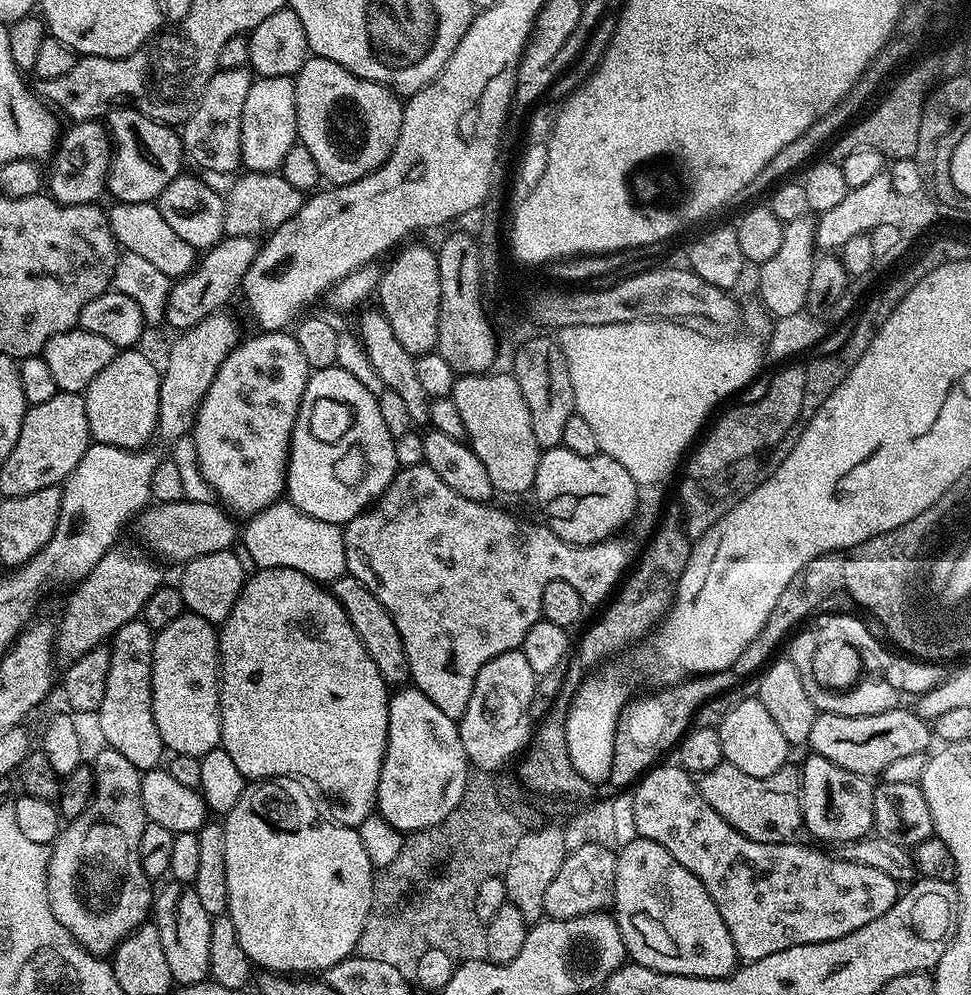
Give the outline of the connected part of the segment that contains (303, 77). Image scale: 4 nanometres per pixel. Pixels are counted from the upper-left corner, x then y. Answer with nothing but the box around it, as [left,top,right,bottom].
[296,56,404,185]

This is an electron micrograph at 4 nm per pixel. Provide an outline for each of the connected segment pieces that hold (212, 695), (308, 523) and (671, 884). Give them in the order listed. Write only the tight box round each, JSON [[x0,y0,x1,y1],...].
[[152,611,220,756],[242,500,335,580],[614,838,738,978]]

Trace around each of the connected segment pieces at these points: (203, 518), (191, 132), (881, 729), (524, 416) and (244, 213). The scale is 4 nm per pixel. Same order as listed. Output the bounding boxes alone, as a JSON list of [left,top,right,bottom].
[[134,499,238,562],[182,68,253,173],[807,706,934,778],[451,371,541,492],[224,171,305,237]]

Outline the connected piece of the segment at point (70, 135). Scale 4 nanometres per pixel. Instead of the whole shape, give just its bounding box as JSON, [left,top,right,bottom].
[46,119,113,209]

